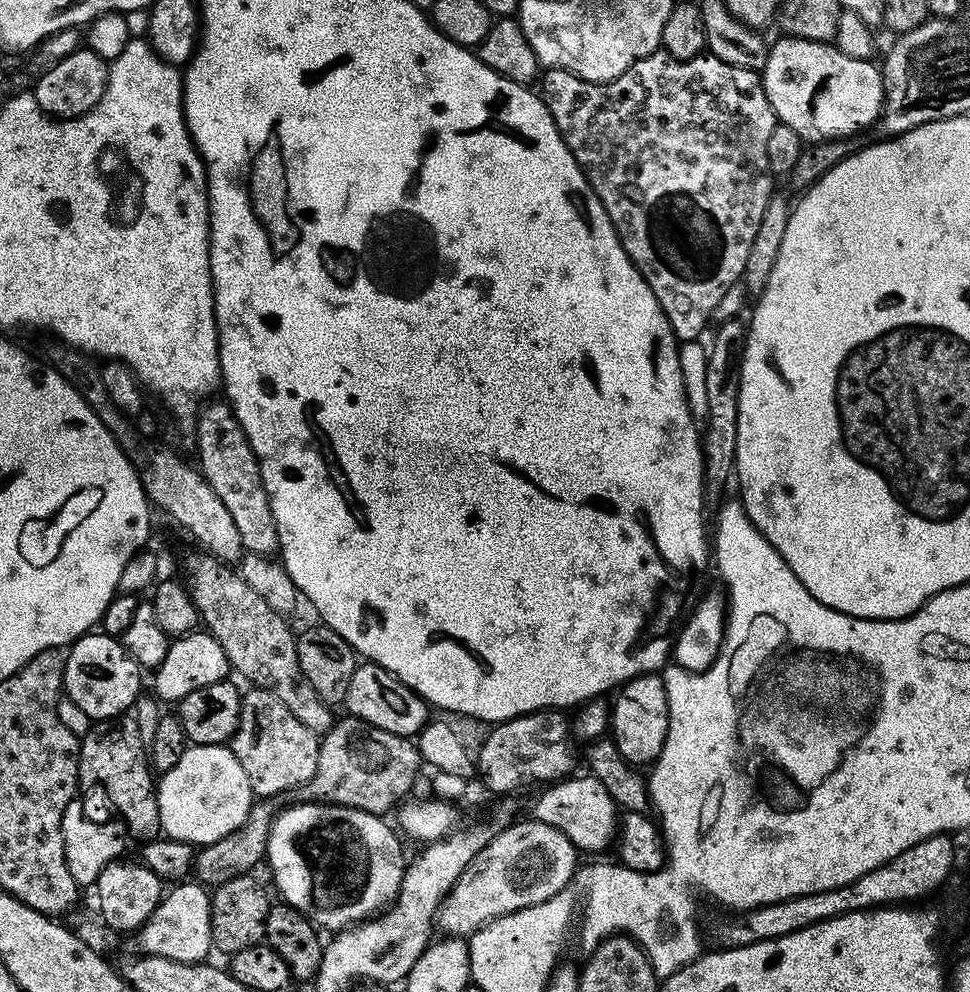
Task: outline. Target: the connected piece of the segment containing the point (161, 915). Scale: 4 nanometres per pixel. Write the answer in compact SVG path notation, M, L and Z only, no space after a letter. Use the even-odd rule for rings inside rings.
M180 882L176 888L165 893L154 914L135 933L135 940L141 953L148 956L166 957L178 962L194 964L205 959L207 952L213 951L212 946L212 905L210 896L199 883Z

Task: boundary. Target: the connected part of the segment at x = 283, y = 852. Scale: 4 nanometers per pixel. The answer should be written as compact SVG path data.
M295 802L289 806L281 807L275 818L272 819L270 834L268 835L268 850L266 853L266 865L272 871L272 880L280 891L279 899L290 907L296 908L306 919L312 921L317 929L332 928L331 930L343 930L353 927L363 921L373 919L377 914L383 913L391 905L400 892L406 859L404 860L404 848L400 845L401 837L397 829L387 824L384 816L375 816L366 810L347 808L341 804L326 804L323 802Z

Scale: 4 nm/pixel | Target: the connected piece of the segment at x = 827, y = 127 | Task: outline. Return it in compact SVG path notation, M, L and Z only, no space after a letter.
M793 36L780 38L768 49L768 57L762 69L766 98L774 110L779 123L790 126L805 142L821 140L842 140L852 138L855 132L877 123L884 110L884 77L872 60L859 60L842 54L831 43L819 44Z

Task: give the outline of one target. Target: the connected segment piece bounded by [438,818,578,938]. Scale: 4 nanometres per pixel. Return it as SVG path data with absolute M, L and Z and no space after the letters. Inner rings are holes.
M525 818L521 824L516 823L501 827L504 829L501 832L499 829L493 835L492 841L468 863L458 882L452 884L444 901L440 903L438 928L439 931L440 928L444 931L441 933L452 938L467 938L477 932L483 924L489 924L490 921L511 912L546 902L573 883L578 871L578 850L572 845L570 838L566 838L562 830L554 830L554 826L546 826L546 822Z

